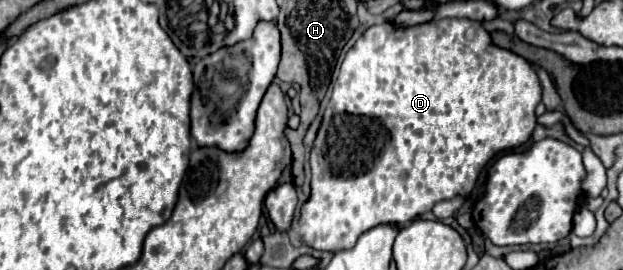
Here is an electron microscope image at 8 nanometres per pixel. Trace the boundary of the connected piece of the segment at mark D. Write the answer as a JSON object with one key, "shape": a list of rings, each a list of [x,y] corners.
{"shape":[[[443,18],[443,20],[431,20],[431,22],[425,22],[419,26],[411,26],[405,30],[395,28],[389,22],[385,22],[381,26],[371,26],[355,42],[355,46],[347,52],[339,78],[337,78],[337,84],[333,88],[331,100],[323,112],[321,128],[313,142],[311,160],[309,160],[311,162],[311,196],[301,206],[301,214],[299,214],[301,242],[313,250],[339,252],[345,248],[353,248],[355,240],[373,226],[379,226],[379,224],[405,226],[407,222],[429,212],[441,200],[449,200],[457,194],[469,196],[469,192],[473,190],[473,186],[479,178],[479,172],[497,154],[515,150],[517,146],[525,144],[531,138],[533,128],[537,124],[535,108],[539,102],[541,102],[541,84],[539,84],[539,78],[537,78],[535,70],[531,68],[531,64],[527,60],[523,60],[521,56],[513,54],[511,50],[503,50],[503,48],[495,46],[491,40],[491,34],[483,28],[481,22],[467,20],[467,18]]]}

